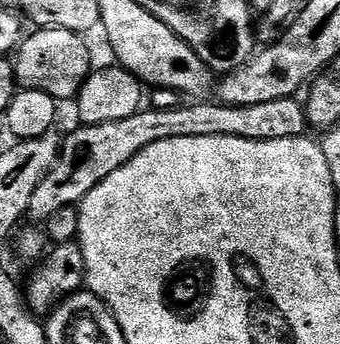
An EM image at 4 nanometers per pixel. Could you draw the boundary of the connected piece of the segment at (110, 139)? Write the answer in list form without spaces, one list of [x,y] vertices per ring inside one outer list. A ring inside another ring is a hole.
[[[296,96],[286,98],[274,98],[274,102],[258,102],[258,106],[230,106],[213,102],[211,99],[204,98],[199,102],[184,102],[178,108],[162,110],[151,106],[145,107],[139,112],[130,114],[130,118],[122,118],[122,122],[102,122],[101,124],[85,124],[77,127],[77,132],[72,132],[67,137],[63,137],[60,145],[60,153],[54,162],[54,166],[38,182],[38,190],[34,190],[34,198],[30,198],[27,219],[40,220],[46,222],[50,214],[55,214],[62,210],[62,206],[67,204],[79,205],[81,200],[98,186],[114,170],[126,166],[134,154],[146,150],[154,142],[162,142],[166,138],[210,138],[211,136],[229,136],[230,138],[250,138],[251,140],[277,140],[278,138],[294,138],[295,136],[305,135],[309,131],[308,110],[303,103],[299,104]]]

